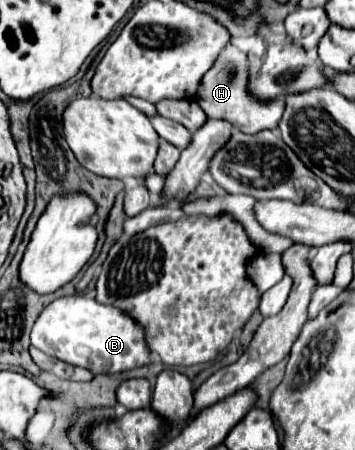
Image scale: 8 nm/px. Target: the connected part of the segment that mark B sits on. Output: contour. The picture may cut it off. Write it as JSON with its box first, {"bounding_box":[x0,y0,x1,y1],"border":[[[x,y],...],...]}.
{"bounding_box":[31,284,151,374],"border":[[[96,284],[93,290],[89,290],[87,286],[83,291],[77,292],[83,294],[57,298],[43,308],[31,330],[33,346],[53,358],[87,368],[93,374],[115,374],[151,362],[143,328],[133,318],[129,318],[123,310],[115,306],[99,304],[95,300]]]}

